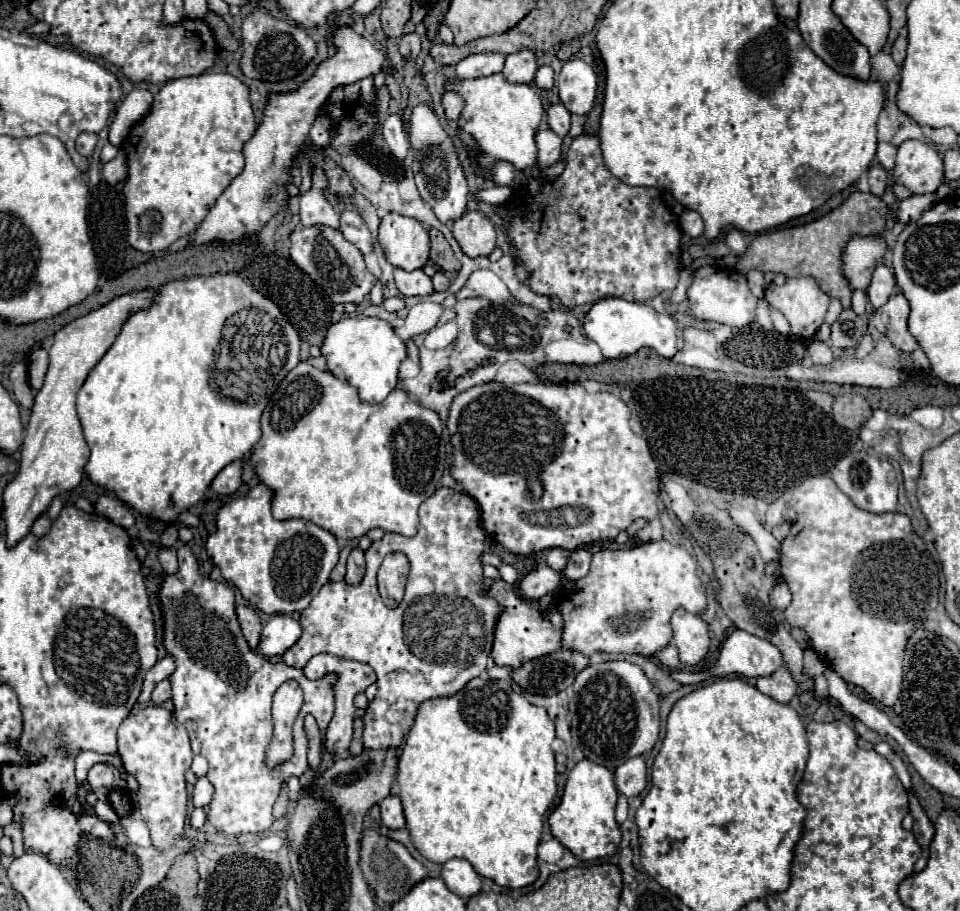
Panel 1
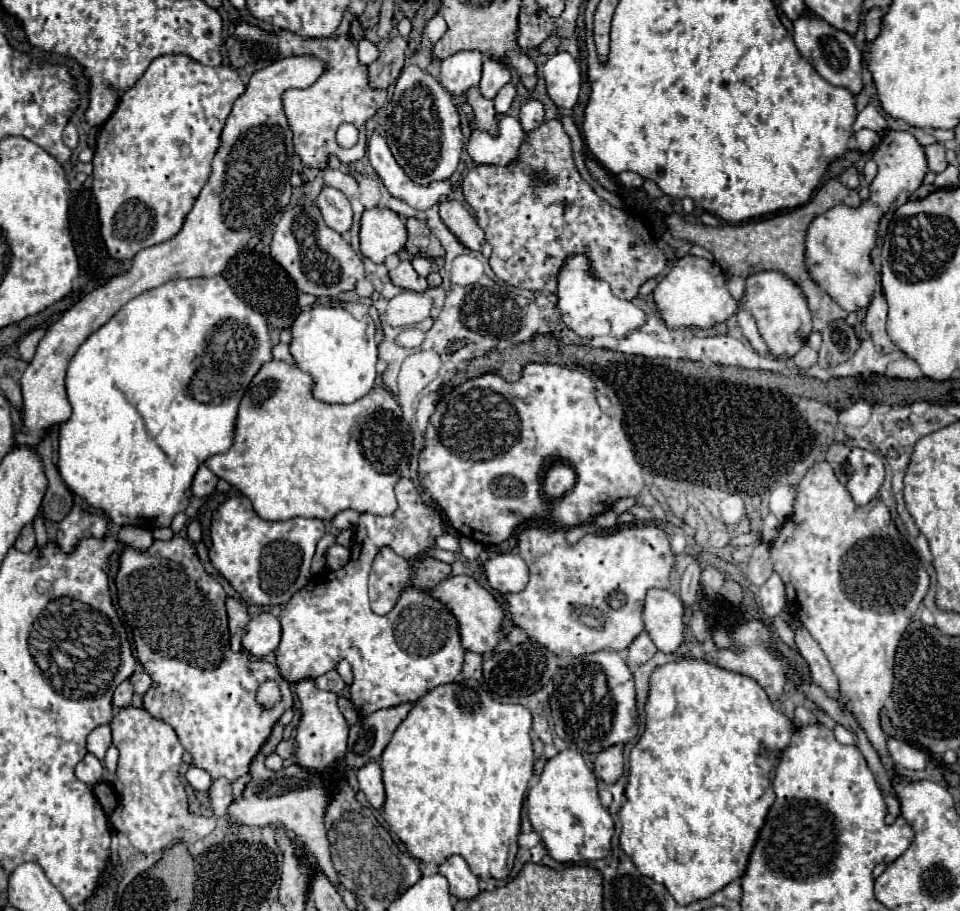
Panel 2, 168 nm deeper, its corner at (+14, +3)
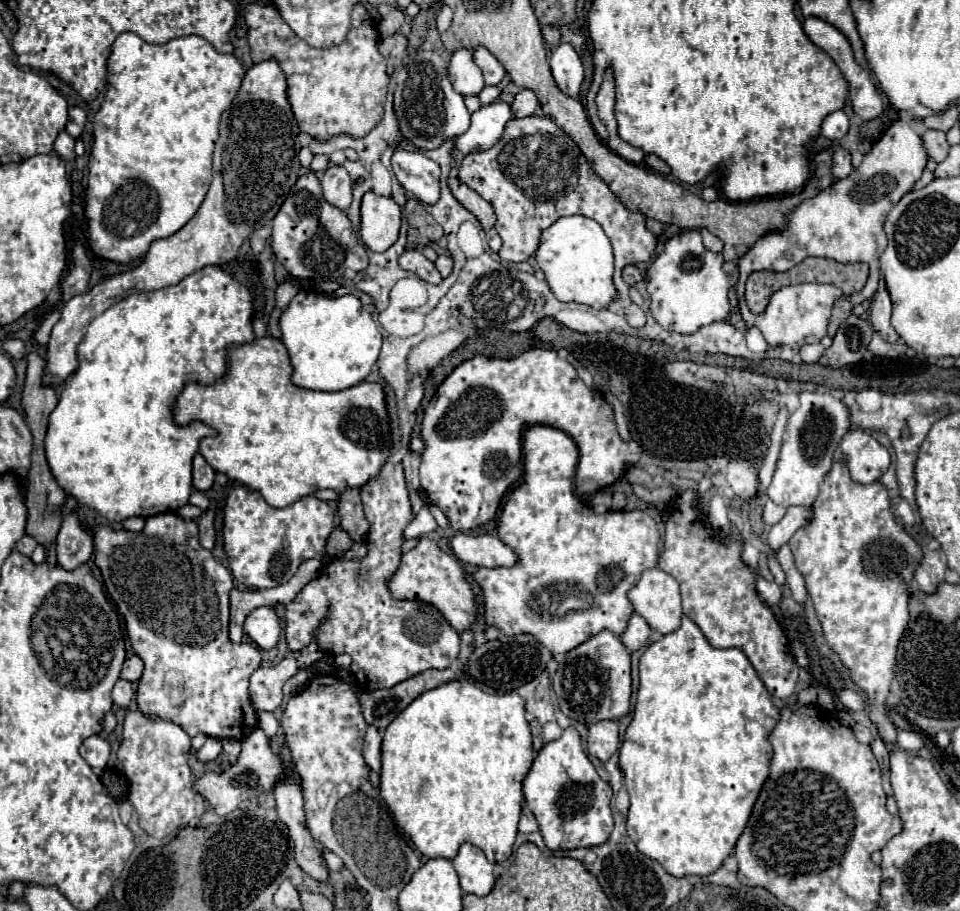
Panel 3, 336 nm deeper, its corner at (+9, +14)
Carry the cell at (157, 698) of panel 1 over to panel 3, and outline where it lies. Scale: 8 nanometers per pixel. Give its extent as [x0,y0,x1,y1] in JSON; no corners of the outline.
[121,655,143,681]

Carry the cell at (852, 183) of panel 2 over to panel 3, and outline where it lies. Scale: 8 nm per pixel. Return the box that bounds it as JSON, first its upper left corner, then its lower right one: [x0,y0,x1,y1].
[833,147,853,179]

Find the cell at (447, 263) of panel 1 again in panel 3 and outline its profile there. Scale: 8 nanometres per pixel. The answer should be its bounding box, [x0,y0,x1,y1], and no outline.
[405,199,443,249]

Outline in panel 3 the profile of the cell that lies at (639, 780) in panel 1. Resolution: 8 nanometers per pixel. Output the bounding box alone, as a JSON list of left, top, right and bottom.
[589,721,619,763]

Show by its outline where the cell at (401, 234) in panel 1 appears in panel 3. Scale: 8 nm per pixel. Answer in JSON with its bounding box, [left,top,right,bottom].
[361,191,401,253]

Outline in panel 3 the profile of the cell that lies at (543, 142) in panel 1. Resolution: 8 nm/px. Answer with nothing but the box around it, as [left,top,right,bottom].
[455,101,513,153]

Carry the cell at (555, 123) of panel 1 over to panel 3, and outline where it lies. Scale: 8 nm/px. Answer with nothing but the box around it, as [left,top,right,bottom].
[511,89,539,117]

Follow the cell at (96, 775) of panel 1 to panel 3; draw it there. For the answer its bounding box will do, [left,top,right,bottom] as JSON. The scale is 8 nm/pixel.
[79,735,109,771]

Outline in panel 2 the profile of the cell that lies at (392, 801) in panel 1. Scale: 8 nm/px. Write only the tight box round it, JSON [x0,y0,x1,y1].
[356,760,386,808]

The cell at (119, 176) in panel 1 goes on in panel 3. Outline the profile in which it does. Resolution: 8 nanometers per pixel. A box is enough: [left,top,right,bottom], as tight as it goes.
[55,133,77,159]

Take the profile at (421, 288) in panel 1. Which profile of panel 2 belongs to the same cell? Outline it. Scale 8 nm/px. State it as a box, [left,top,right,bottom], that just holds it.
[390,260,428,292]

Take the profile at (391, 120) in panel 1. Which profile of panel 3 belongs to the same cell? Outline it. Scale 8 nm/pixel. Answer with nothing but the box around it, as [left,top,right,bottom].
[391,149,439,203]

